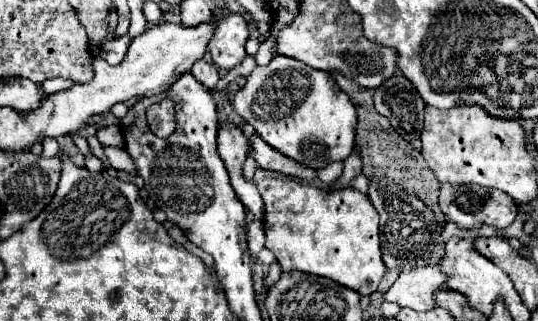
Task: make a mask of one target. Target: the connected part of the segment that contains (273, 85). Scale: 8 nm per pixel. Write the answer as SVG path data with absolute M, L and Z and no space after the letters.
M275 56L267 66L257 66L249 76L247 84L235 94L233 106L237 114L255 128L255 132L275 150L289 156L291 160L321 170L335 160L345 160L355 148L355 120L357 112L349 96L339 90L329 72L315 70L295 58Z

